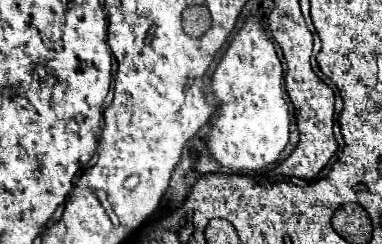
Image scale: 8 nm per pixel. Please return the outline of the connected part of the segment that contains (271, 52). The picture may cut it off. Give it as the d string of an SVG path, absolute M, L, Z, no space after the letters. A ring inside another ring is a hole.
M250 17L246 25L238 31L238 35L232 39L226 53L222 55L212 75L212 93L216 95L220 107L220 115L208 137L208 149L212 157L220 165L236 171L258 171L276 163L278 155L284 151L290 137L290 109L282 89L282 63L258 19Z

